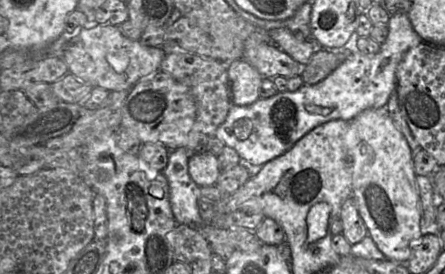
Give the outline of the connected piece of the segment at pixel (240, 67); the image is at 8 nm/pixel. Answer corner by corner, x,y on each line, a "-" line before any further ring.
244,59
227,64
232,104
248,106
260,98
263,76

